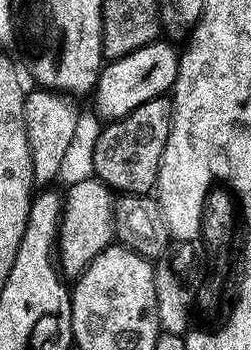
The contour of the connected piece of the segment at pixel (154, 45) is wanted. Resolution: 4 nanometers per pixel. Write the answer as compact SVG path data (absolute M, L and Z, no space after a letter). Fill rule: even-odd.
M164 38L151 41L139 50L131 50L118 60L109 60L97 74L97 86L91 93L93 108L102 116L102 121L122 120L131 110L151 102L156 96L166 95L177 80L178 49L173 49Z

